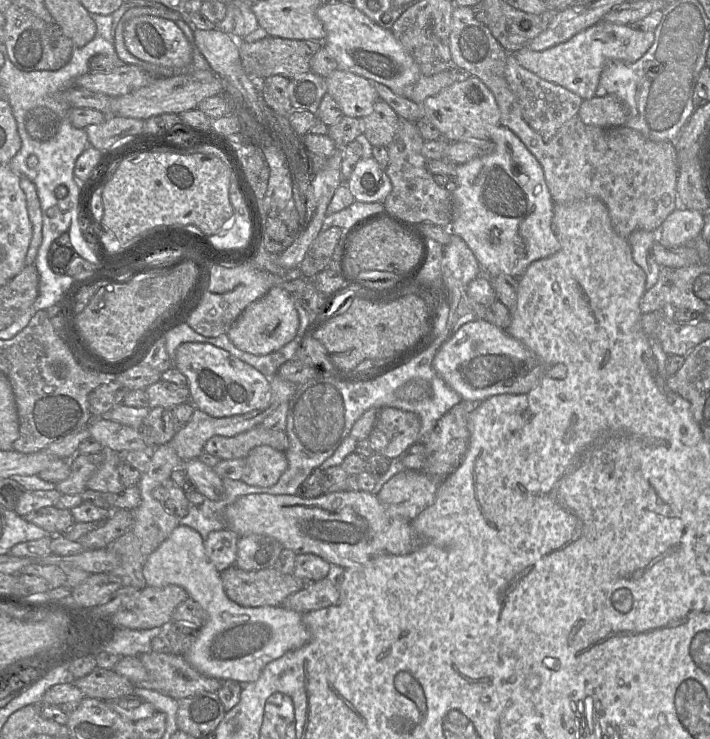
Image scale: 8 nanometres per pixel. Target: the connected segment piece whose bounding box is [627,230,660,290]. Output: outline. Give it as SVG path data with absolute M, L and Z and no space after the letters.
M635 230L627 238L633 260L646 274L646 290L657 282L660 265L655 261L652 247L657 240L657 231Z

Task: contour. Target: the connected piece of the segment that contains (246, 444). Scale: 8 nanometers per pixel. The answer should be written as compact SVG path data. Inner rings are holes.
M261 424L235 436L212 436L204 445L204 451L219 458L228 460L245 458L257 446L268 445L280 451L288 448L288 437L285 431L271 430Z

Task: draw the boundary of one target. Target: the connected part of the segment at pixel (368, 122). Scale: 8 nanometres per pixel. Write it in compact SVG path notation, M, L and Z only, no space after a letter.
M378 99L372 111L363 119L363 135L372 146L387 147L398 128L399 116L382 99Z

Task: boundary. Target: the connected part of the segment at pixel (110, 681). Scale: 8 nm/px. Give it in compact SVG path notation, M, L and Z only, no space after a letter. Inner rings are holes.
M95 668L83 678L75 679L74 684L85 698L97 698L103 701L134 696L135 685L114 669Z

